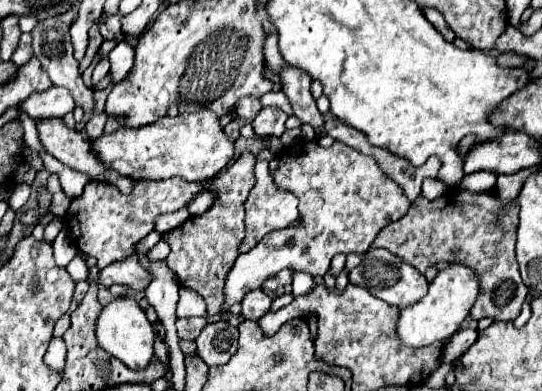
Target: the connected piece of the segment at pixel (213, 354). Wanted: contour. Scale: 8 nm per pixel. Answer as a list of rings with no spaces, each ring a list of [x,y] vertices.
[[[224,321],[210,323],[202,329],[202,333],[196,339],[198,355],[204,363],[212,365],[224,365],[236,351],[238,343],[238,329],[230,327]]]

